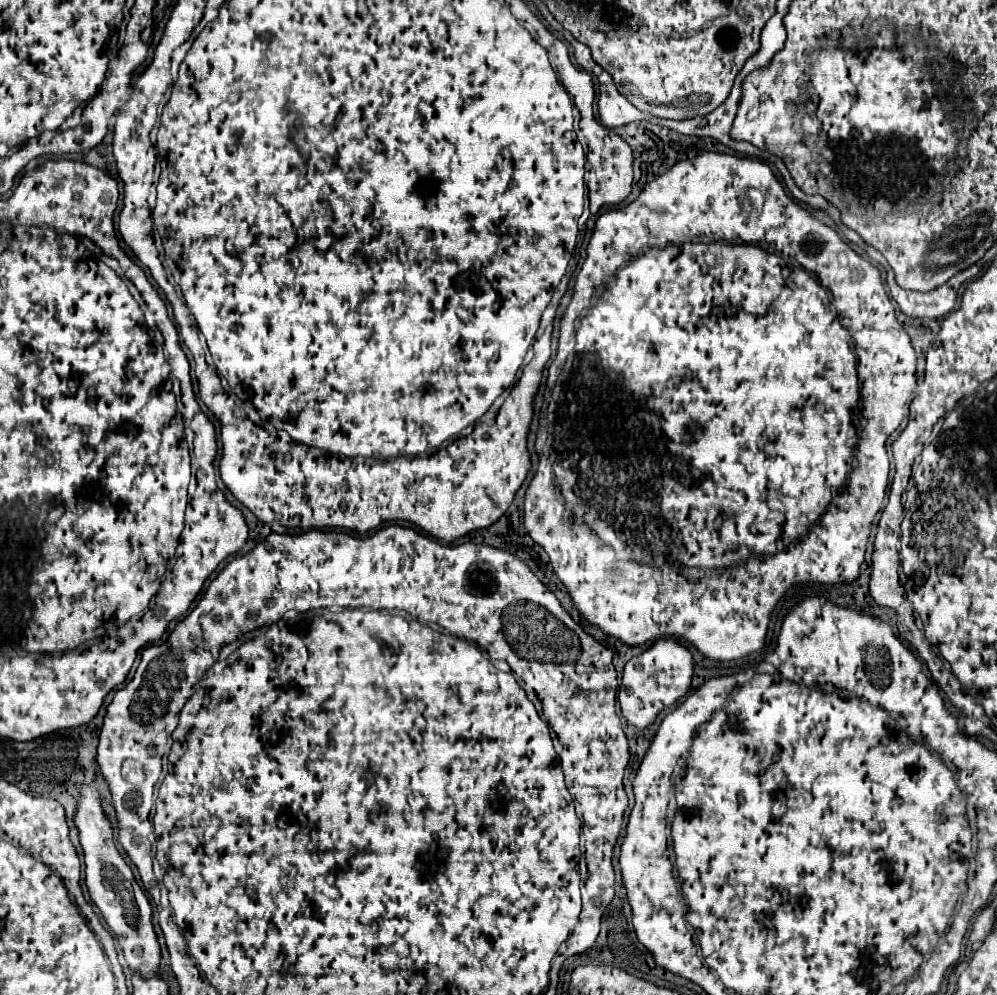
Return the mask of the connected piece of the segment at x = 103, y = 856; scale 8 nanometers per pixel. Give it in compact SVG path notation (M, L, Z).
M83 785L79 789L79 801L77 801L73 821L79 829L79 843L83 847L83 857L87 865L85 885L87 885L91 901L99 907L111 933L115 933L117 941L121 943L131 971L137 971L143 977L157 975L161 955L159 955L157 935L151 925L151 905L145 893L141 891L141 887L137 885L131 867L125 863L125 859L119 855L113 843L113 827L107 821L107 815L101 807L99 791L95 787Z

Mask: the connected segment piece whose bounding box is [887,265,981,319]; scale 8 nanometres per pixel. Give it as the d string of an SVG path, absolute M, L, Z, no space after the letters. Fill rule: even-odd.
M973 265L971 269L957 273L955 277L951 277L945 285L941 285L939 289L933 289L929 293L917 293L917 291L905 291L901 289L895 279L893 279L893 271L891 267L887 267L887 285L889 285L889 293L891 299L899 305L899 311L905 317L915 317L915 319L937 319L947 315L953 307L955 307L955 299L957 299L957 291L963 283L973 281L979 275L981 265Z

